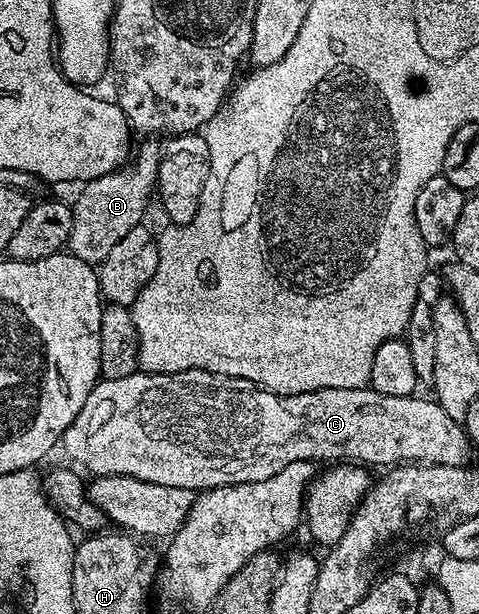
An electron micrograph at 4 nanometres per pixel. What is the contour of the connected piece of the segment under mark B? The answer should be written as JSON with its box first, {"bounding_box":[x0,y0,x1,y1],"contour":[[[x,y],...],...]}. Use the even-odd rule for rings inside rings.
{"bounding_box":[68,139,162,267],"contour":[[[146,139],[142,146],[137,146],[132,160],[123,165],[115,173],[97,177],[81,186],[82,194],[78,202],[73,202],[74,218],[72,219],[72,235],[68,251],[76,259],[95,267],[108,259],[112,247],[132,231],[132,227],[143,224],[147,219],[146,208],[150,205],[158,183],[158,168],[162,159],[162,151],[157,140]]]}

